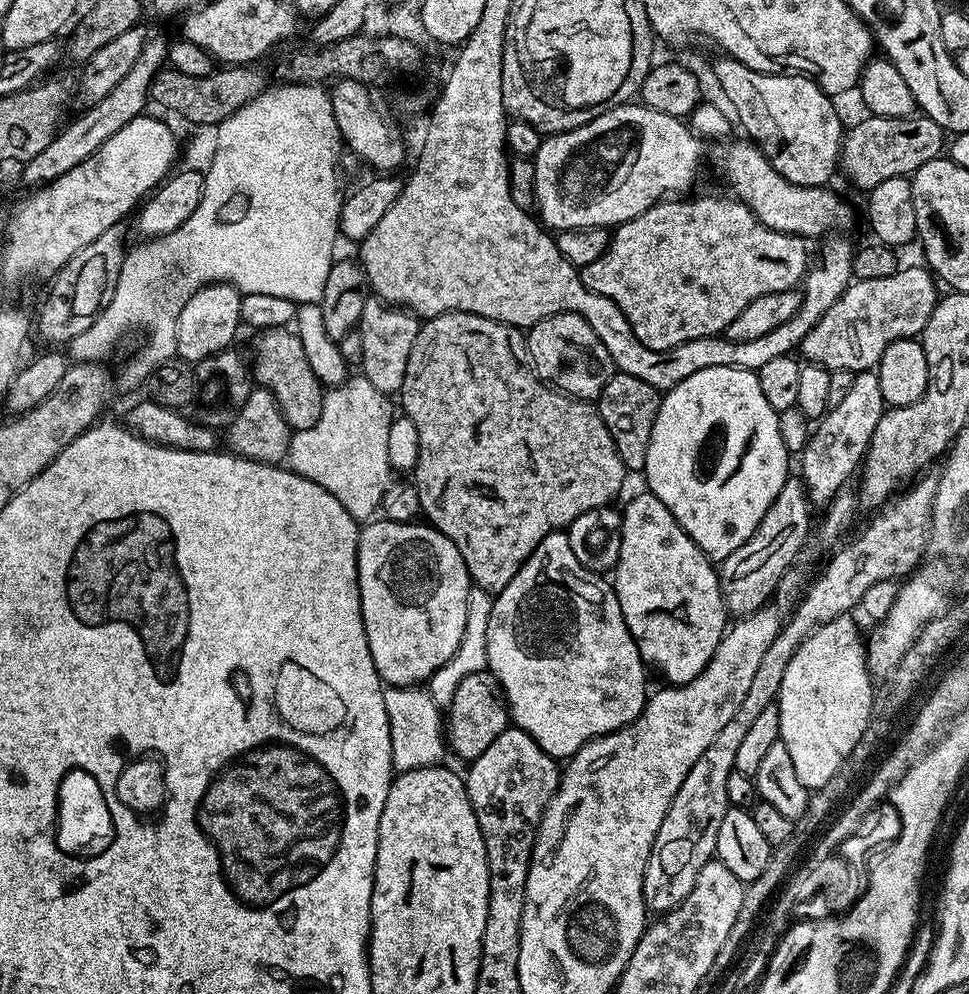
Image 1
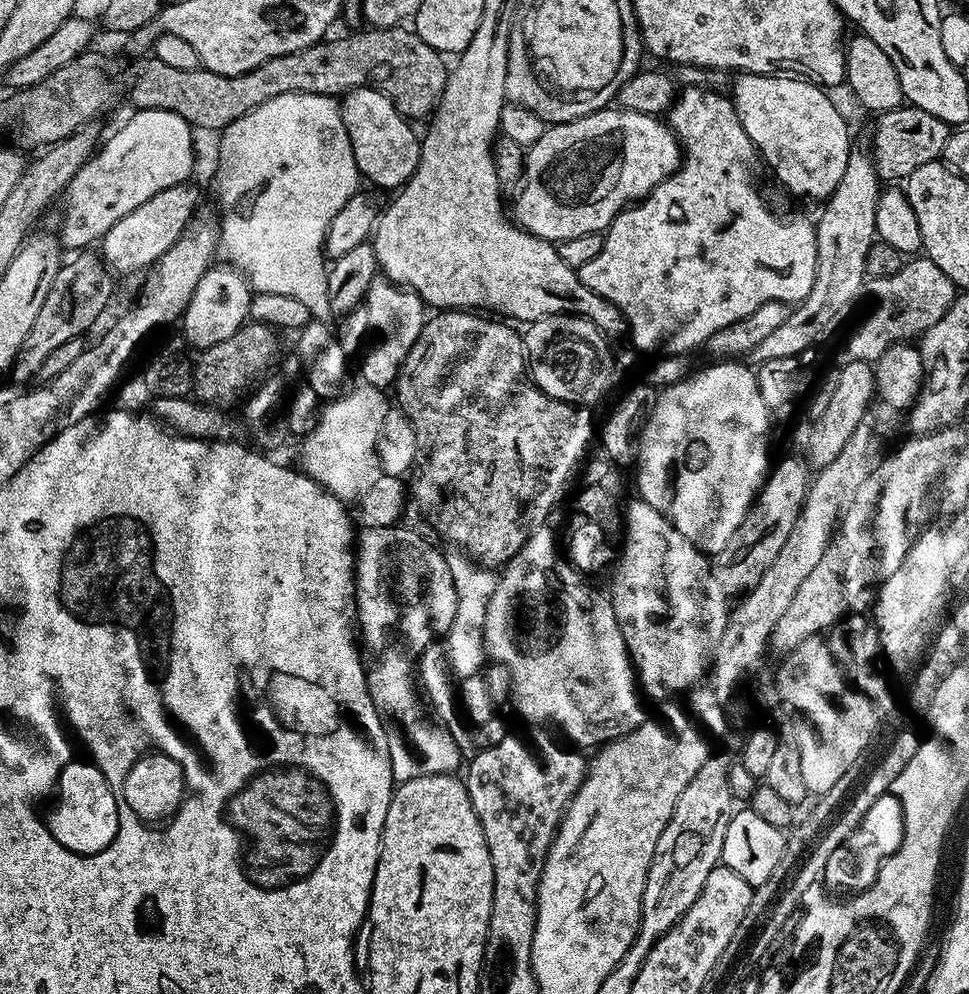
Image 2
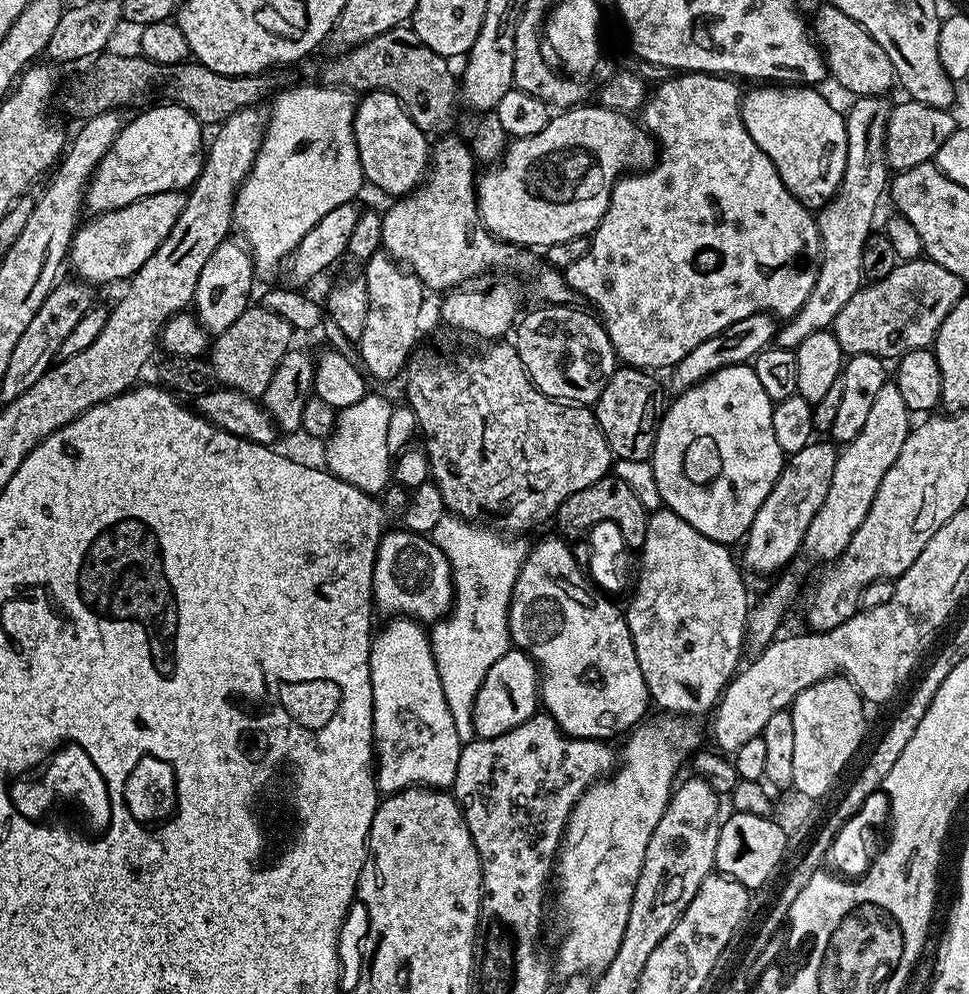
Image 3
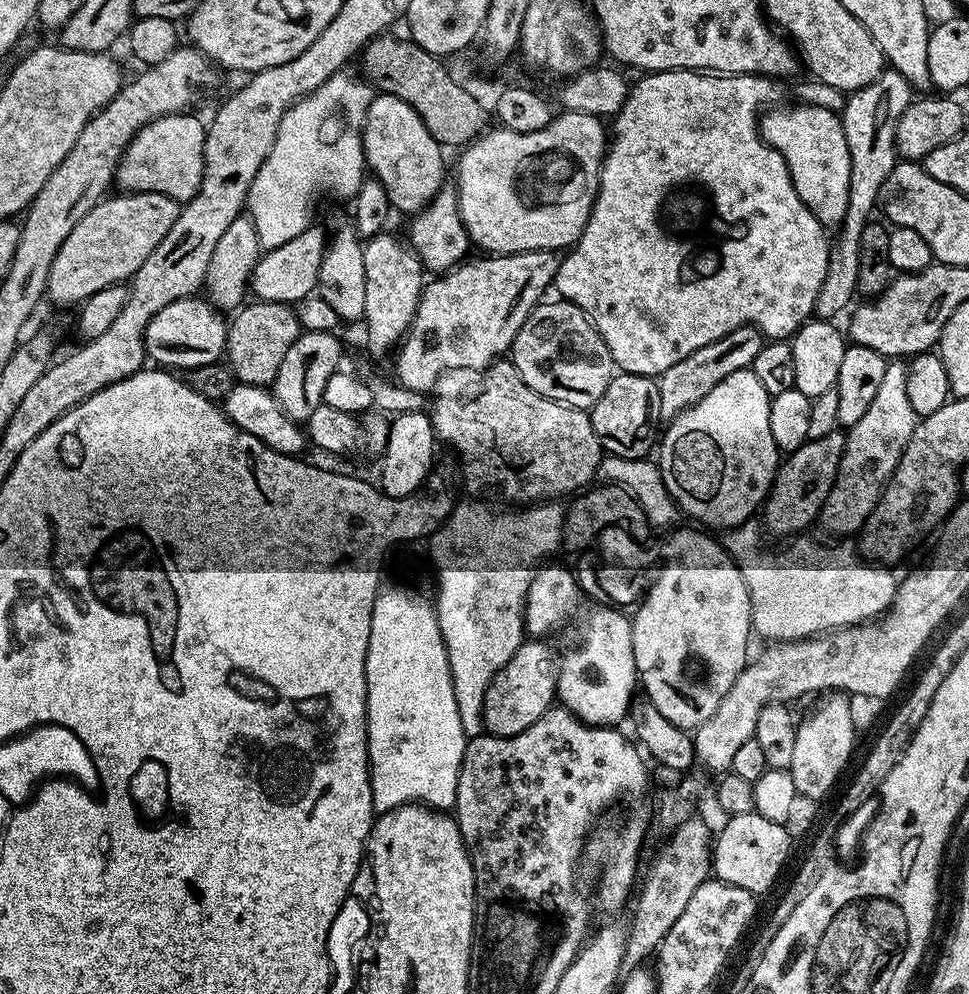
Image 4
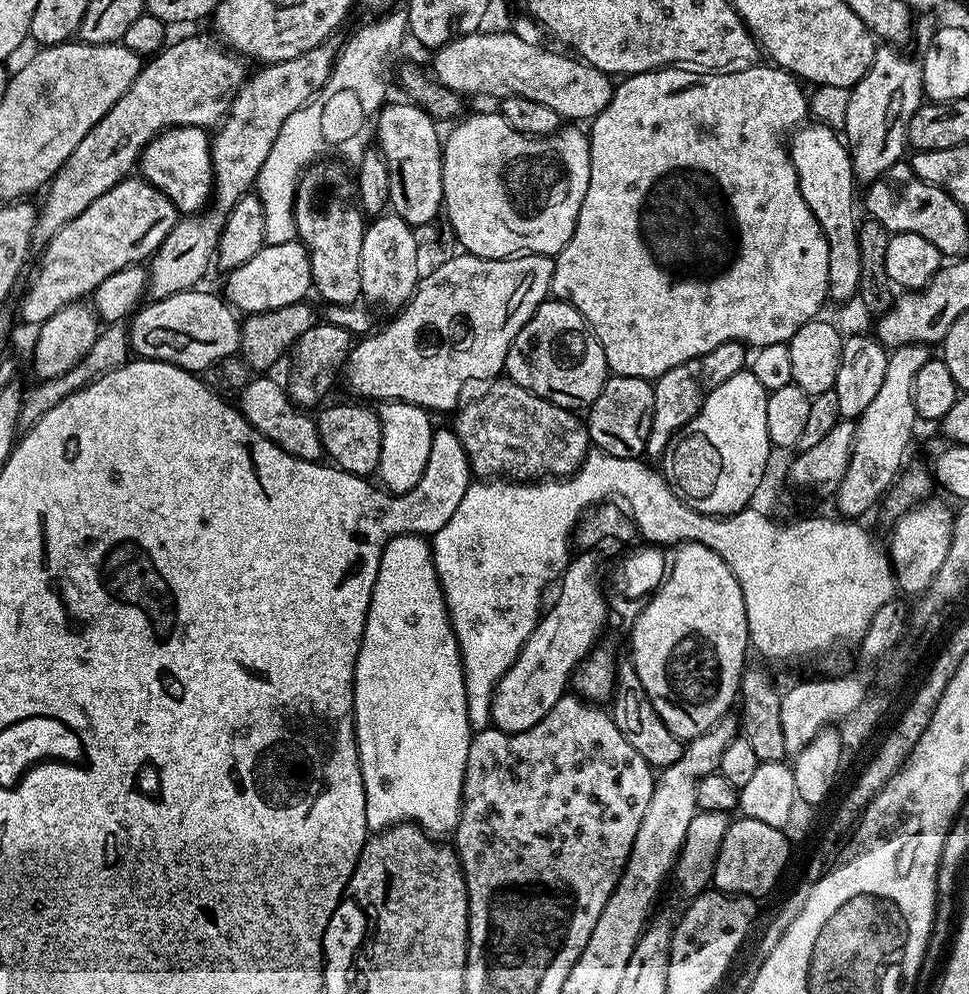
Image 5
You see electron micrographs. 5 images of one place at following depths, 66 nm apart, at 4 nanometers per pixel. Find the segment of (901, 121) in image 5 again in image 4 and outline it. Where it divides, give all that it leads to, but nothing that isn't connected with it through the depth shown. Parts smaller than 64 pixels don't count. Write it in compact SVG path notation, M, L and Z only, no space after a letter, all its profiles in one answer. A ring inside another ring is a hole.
M885 70L874 82L862 86L845 99L842 119L846 146L850 150L850 190L844 221L840 223L834 236L834 243L828 253L828 269L822 282L822 290L818 290L815 315L821 320L832 320L836 315L853 303L852 296L857 295L858 282L858 238L862 238L862 230L870 223L868 216L877 207L882 182L890 178L890 170L898 163L896 150L896 130L898 118L906 110L906 106L914 99L914 89L902 74L895 70Z

